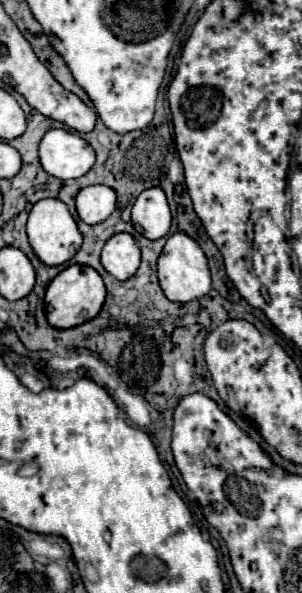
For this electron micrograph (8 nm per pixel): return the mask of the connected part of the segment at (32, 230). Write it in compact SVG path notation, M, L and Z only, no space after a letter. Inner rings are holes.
M55 198L41 200L31 208L29 220L27 220L27 238L29 238L29 244L35 252L35 256L41 262L45 262L47 266L59 266L59 264L65 264L67 260L71 260L75 256L75 252L81 248L81 240L83 240L67 206Z

